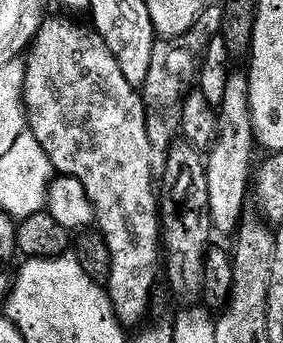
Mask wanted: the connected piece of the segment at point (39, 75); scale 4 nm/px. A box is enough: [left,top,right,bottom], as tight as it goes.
[22,16,160,326]

